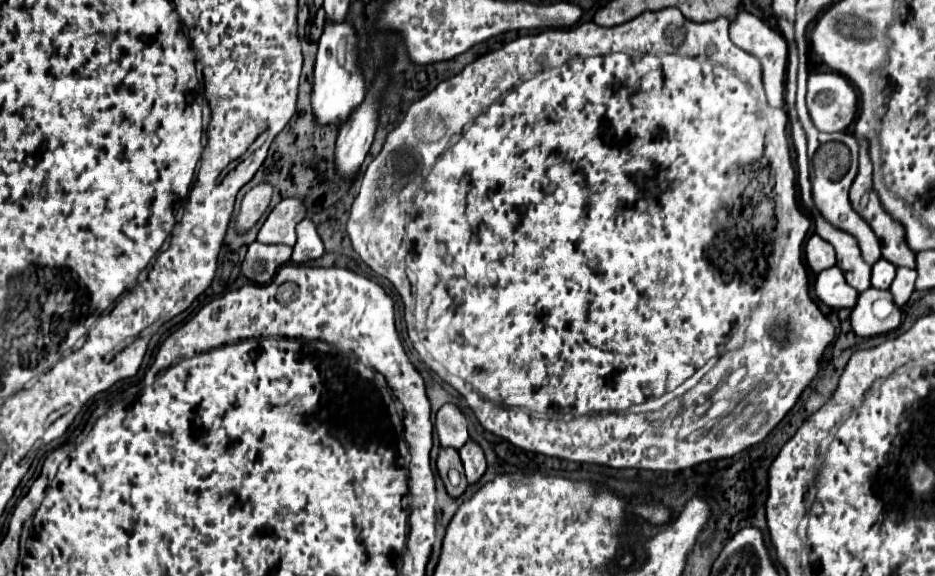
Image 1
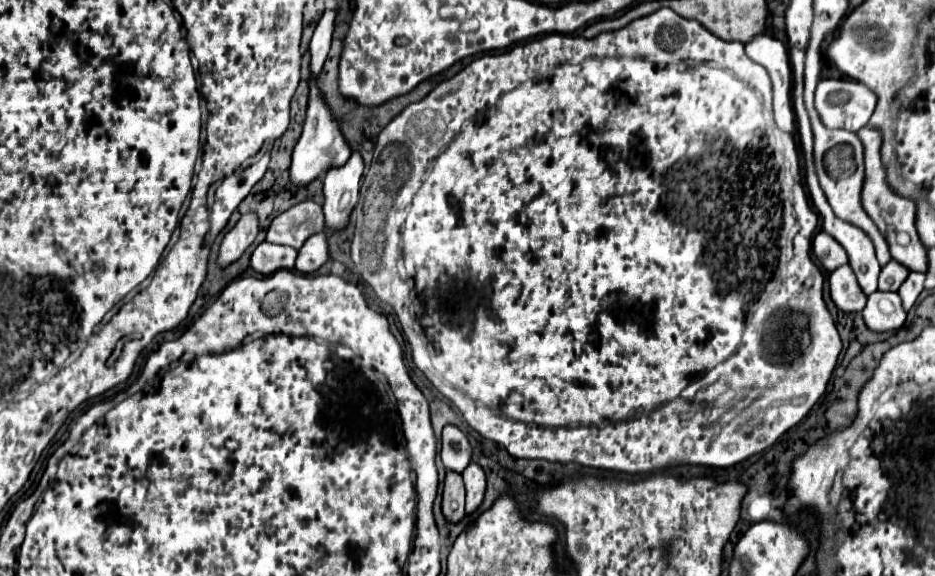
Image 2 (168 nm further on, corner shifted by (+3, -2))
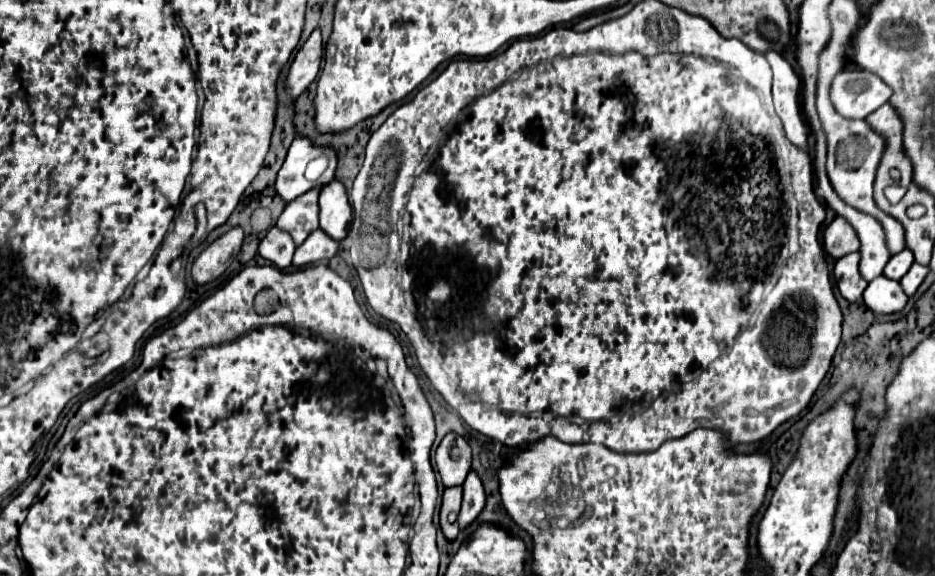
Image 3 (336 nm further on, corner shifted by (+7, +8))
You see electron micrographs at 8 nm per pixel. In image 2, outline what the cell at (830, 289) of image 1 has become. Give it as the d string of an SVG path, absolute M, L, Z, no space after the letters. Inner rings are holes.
M843 265L829 275L829 289L831 289L831 299L837 305L837 309L845 313L859 313L865 307L867 297L861 291L853 275L853 269L849 265Z

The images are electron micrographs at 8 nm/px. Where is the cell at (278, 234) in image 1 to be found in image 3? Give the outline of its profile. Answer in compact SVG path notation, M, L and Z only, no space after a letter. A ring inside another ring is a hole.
M311 189L305 195L291 201L281 213L277 227L291 233L295 245L301 245L311 231L319 229L319 189Z

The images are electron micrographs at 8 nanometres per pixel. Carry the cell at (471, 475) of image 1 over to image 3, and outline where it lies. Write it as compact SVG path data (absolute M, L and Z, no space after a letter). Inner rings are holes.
M471 471L463 483L463 507L457 519L459 527L467 529L479 517L483 507L485 507L485 491L477 473Z

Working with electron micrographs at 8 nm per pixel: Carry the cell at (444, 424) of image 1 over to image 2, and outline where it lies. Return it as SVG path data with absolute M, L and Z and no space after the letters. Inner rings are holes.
M445 425L443 429L443 449L441 449L441 461L445 465L445 469L463 473L463 469L469 465L471 461L471 449L469 449L469 441L463 435L463 431L455 425Z

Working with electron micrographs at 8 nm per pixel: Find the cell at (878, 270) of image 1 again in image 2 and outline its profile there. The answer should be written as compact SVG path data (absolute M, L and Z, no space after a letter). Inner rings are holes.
M889 261L879 273L879 289L881 291L897 291L899 285L907 279L909 269L897 261Z

